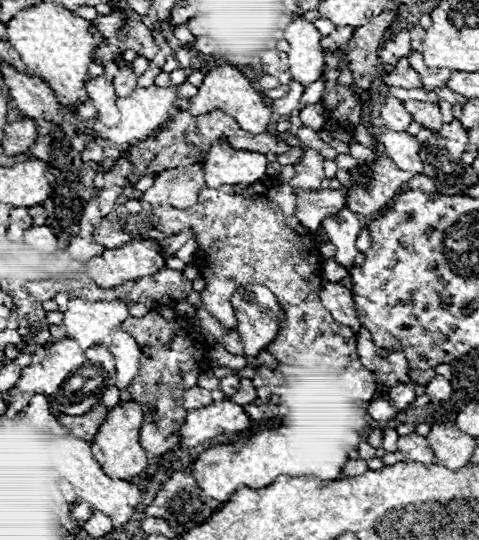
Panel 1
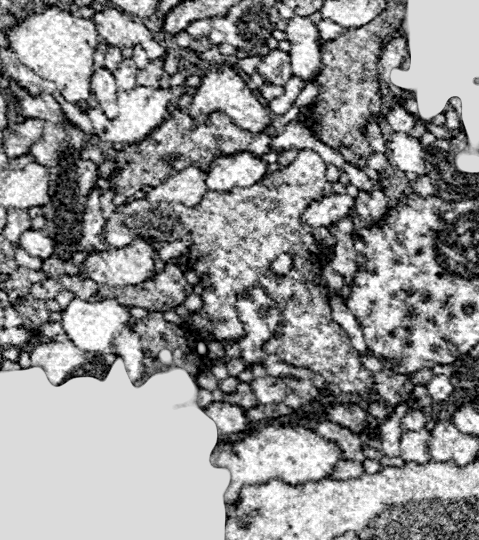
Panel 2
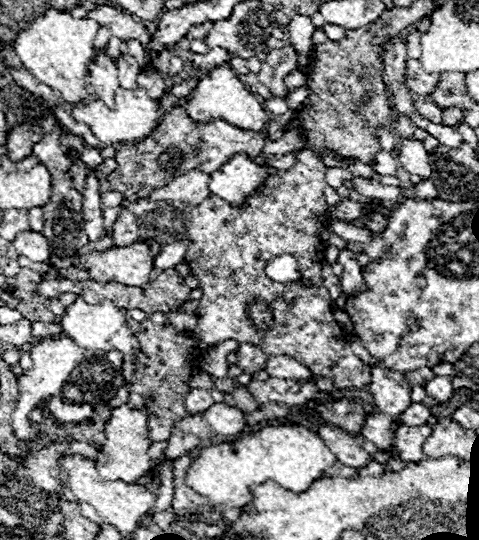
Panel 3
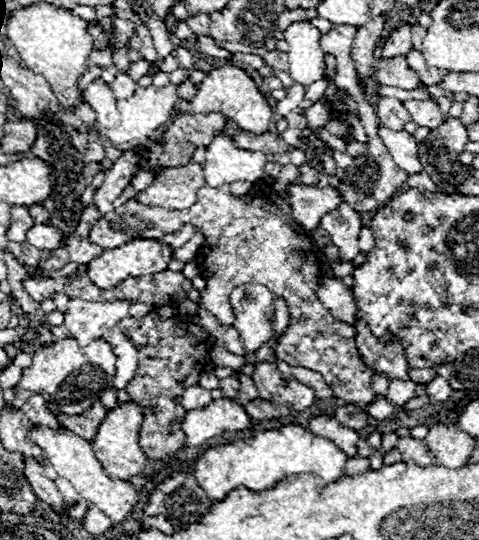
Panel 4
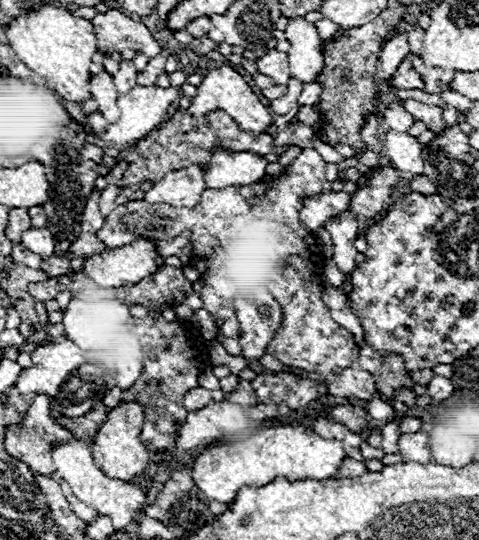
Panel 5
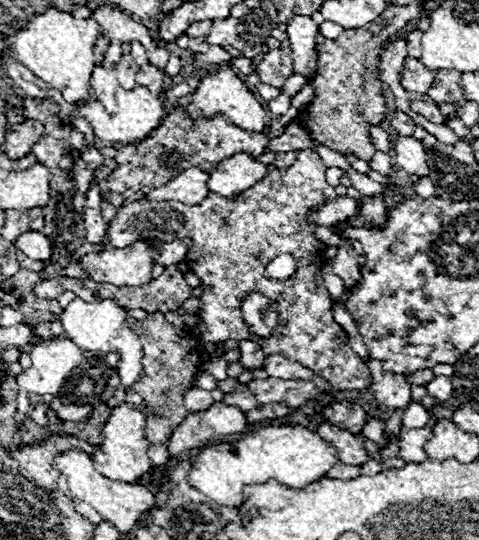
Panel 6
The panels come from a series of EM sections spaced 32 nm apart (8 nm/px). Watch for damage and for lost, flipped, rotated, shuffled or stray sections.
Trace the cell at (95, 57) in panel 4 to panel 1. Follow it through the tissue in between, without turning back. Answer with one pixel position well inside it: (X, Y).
(134, 35)

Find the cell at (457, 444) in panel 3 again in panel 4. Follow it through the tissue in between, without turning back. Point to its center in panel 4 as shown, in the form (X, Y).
(453, 449)

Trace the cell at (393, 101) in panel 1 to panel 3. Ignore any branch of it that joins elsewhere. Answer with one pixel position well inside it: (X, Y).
(405, 128)

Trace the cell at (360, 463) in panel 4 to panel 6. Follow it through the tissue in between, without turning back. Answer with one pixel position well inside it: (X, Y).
(341, 471)

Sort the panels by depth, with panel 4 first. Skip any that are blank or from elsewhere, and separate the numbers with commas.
4, 1, 5, 2, 6, 3

